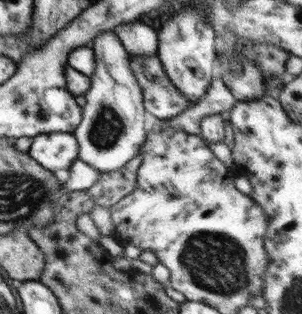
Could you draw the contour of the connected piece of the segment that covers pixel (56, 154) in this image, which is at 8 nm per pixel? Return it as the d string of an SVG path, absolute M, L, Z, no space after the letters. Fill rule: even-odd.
M52 132L33 136L29 154L43 168L56 172L58 169L70 169L78 158L80 147L72 132Z

